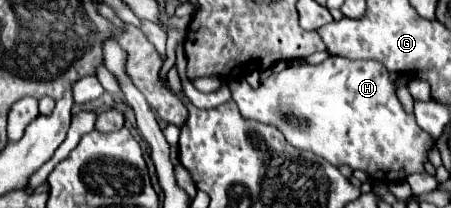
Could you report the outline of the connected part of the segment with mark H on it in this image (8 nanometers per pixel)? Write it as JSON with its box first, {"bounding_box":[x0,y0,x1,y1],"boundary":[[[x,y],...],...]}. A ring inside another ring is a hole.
{"bounding_box":[228,57,434,181],"boundary":[[[328,57],[318,65],[300,65],[286,67],[280,73],[272,73],[268,79],[260,81],[254,89],[246,79],[230,79],[228,87],[232,89],[232,99],[238,103],[240,113],[246,119],[256,119],[266,125],[274,125],[282,131],[286,141],[302,151],[312,151],[314,155],[330,161],[332,165],[350,165],[368,173],[376,181],[404,181],[412,171],[422,171],[428,161],[428,151],[434,145],[434,139],[420,131],[416,119],[408,115],[398,101],[390,73],[382,63],[376,61],[352,61],[346,57]]]}

